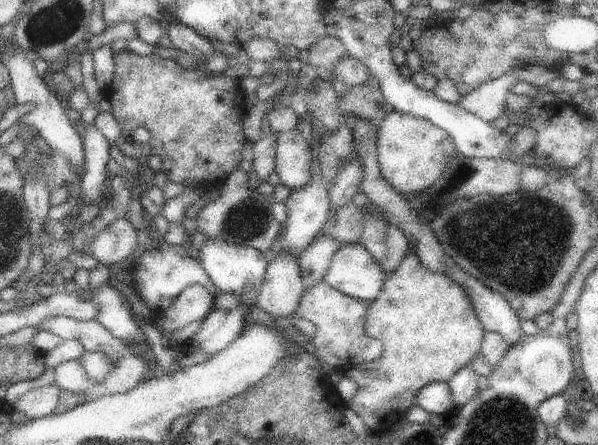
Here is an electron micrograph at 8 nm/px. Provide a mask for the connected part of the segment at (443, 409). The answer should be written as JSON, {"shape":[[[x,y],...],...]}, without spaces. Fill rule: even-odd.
{"shape":[[[433,382],[420,389],[416,392],[414,405],[441,416],[447,416],[456,407],[448,382]]]}

